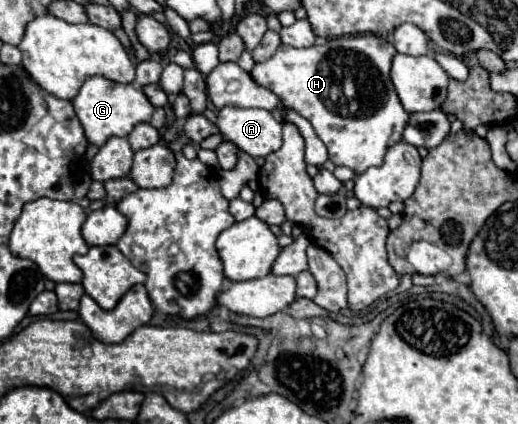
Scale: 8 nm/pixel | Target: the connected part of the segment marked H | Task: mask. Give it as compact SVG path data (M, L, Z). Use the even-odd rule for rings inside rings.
M374 34L330 38L324 46L312 48L288 48L282 44L272 54L272 58L256 64L250 76L254 78L254 82L280 96L280 100L284 100L288 108L296 110L314 126L318 138L328 148L330 160L336 166L346 166L356 174L362 174L372 166L382 166L384 154L390 146L402 140L404 124L408 124L408 112L404 112L390 80L390 66L394 54L394 44Z

